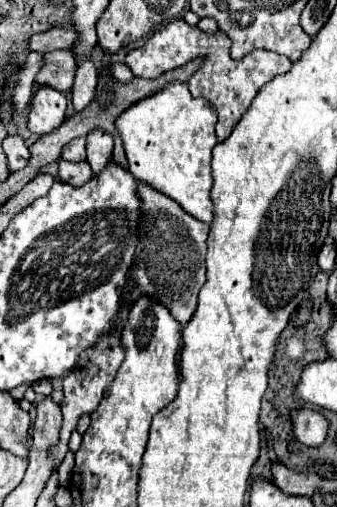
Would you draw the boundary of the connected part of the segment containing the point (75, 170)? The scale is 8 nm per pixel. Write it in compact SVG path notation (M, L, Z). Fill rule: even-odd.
M60 161L60 181L70 183L70 185L82 185L86 183L86 179L90 179L92 169L88 161L78 161L78 163L70 163L70 161Z

